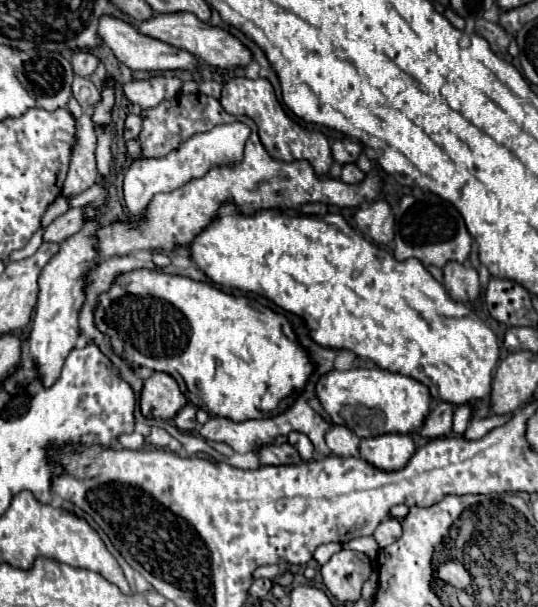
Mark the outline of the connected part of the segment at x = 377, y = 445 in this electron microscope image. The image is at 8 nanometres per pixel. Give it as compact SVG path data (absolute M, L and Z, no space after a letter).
M379 435L373 439L361 439L359 453L377 469L393 471L405 467L415 453L415 445L409 435Z

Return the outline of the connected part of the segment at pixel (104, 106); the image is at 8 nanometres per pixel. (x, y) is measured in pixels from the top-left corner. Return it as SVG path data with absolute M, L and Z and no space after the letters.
M107 81L105 87L101 89L101 101L93 111L93 121L95 125L109 123L111 121L111 107L113 107L113 83Z

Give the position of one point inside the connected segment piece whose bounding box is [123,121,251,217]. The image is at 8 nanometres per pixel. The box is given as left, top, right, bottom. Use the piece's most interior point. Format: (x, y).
(223, 145)

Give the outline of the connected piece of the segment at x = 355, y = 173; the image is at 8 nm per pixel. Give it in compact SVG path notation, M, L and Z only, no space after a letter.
M343 165L343 171L341 171L341 181L349 183L349 185L357 185L365 179L365 173L357 167L357 165Z

